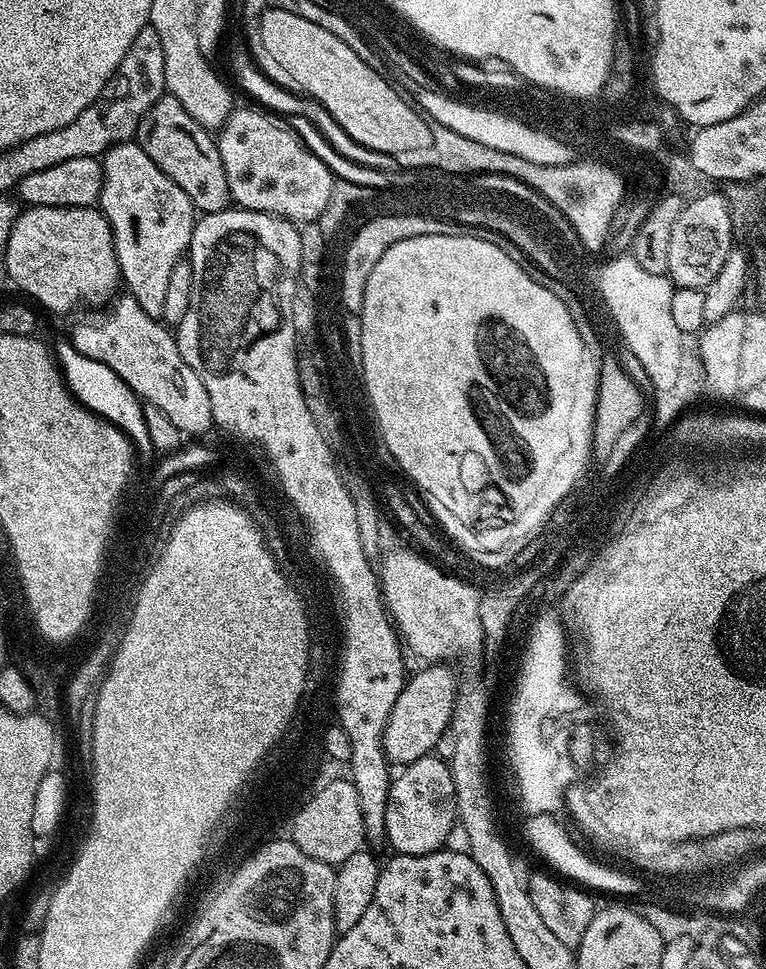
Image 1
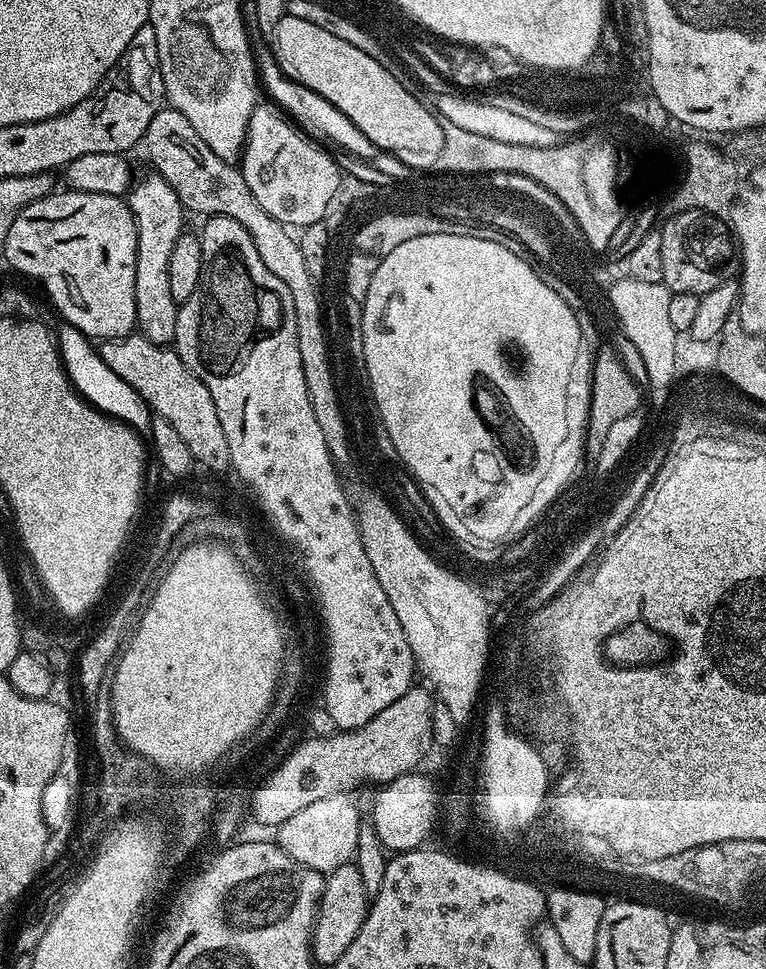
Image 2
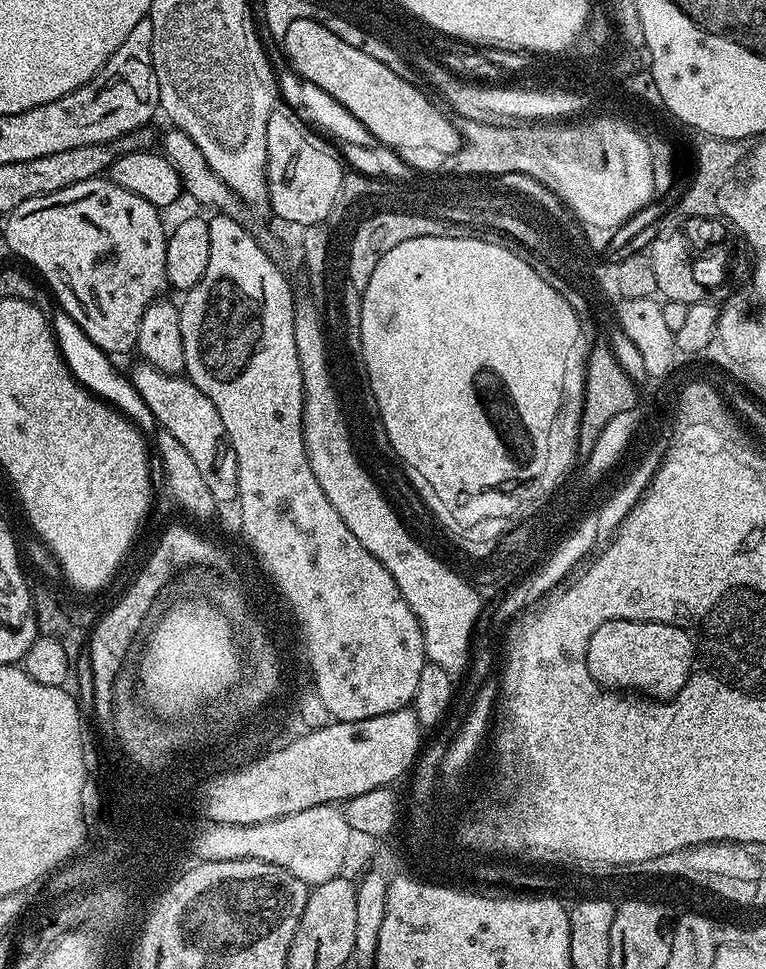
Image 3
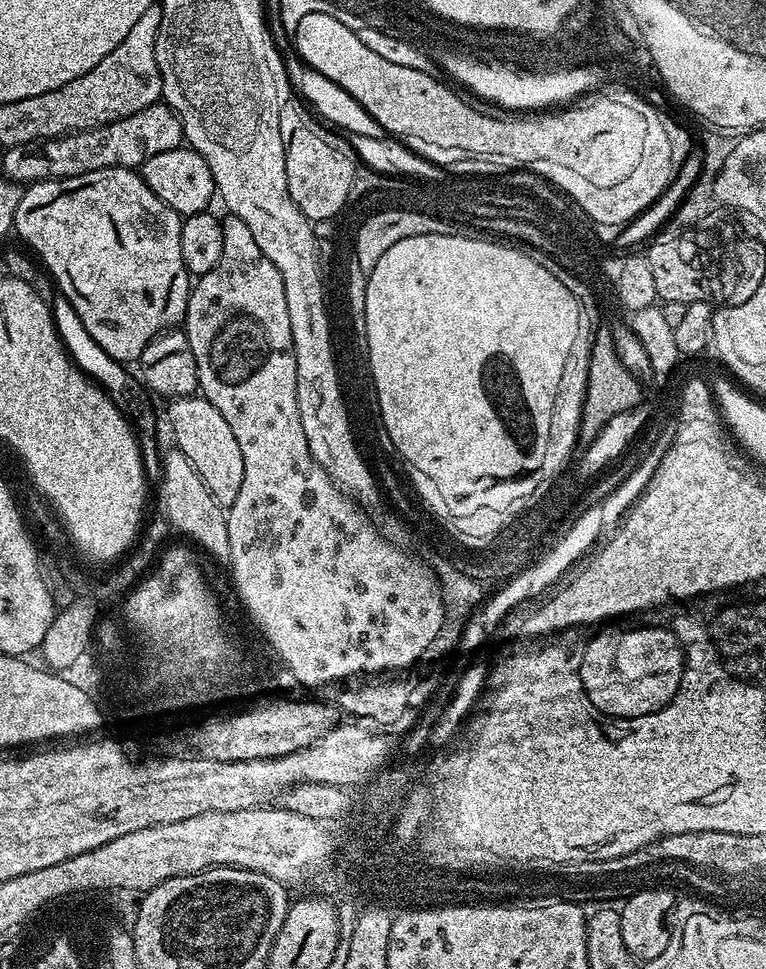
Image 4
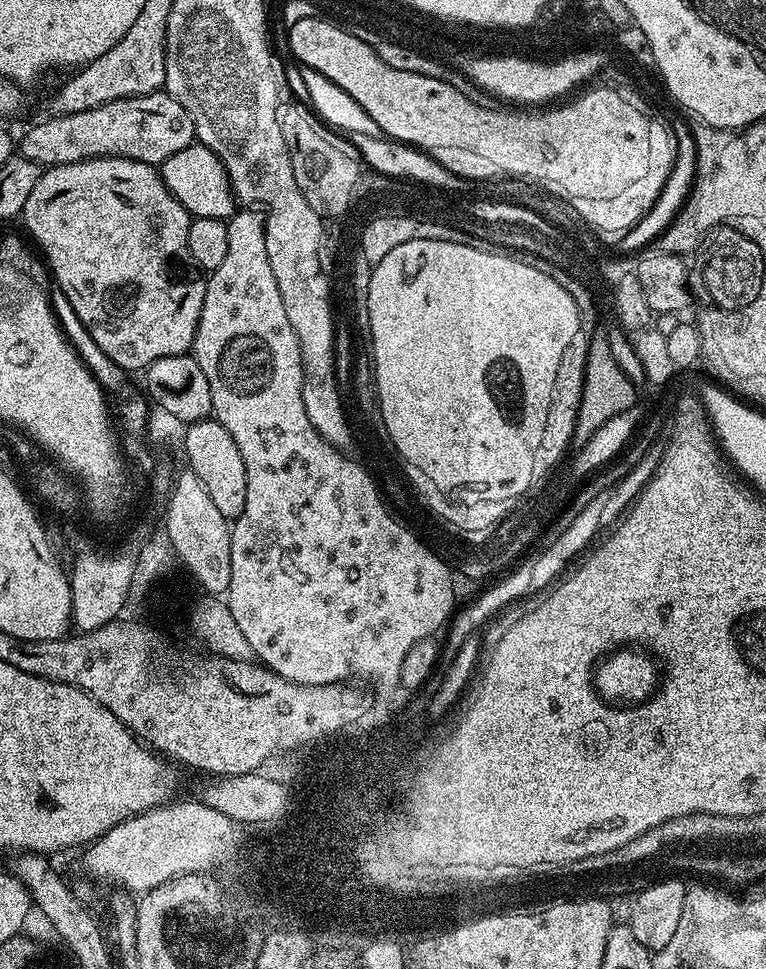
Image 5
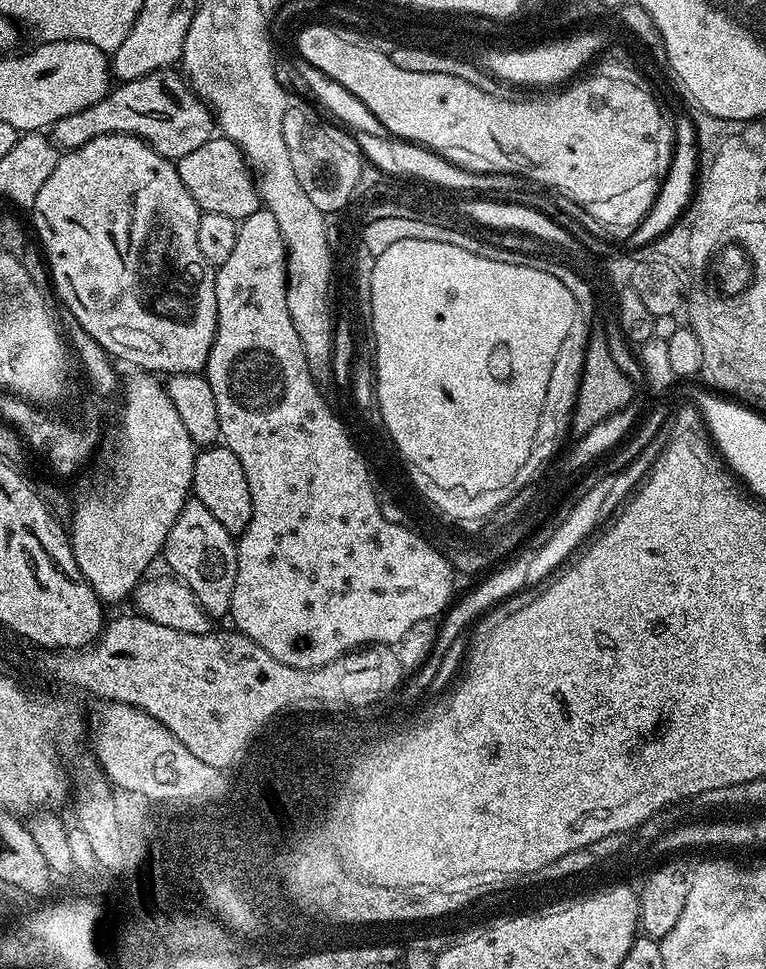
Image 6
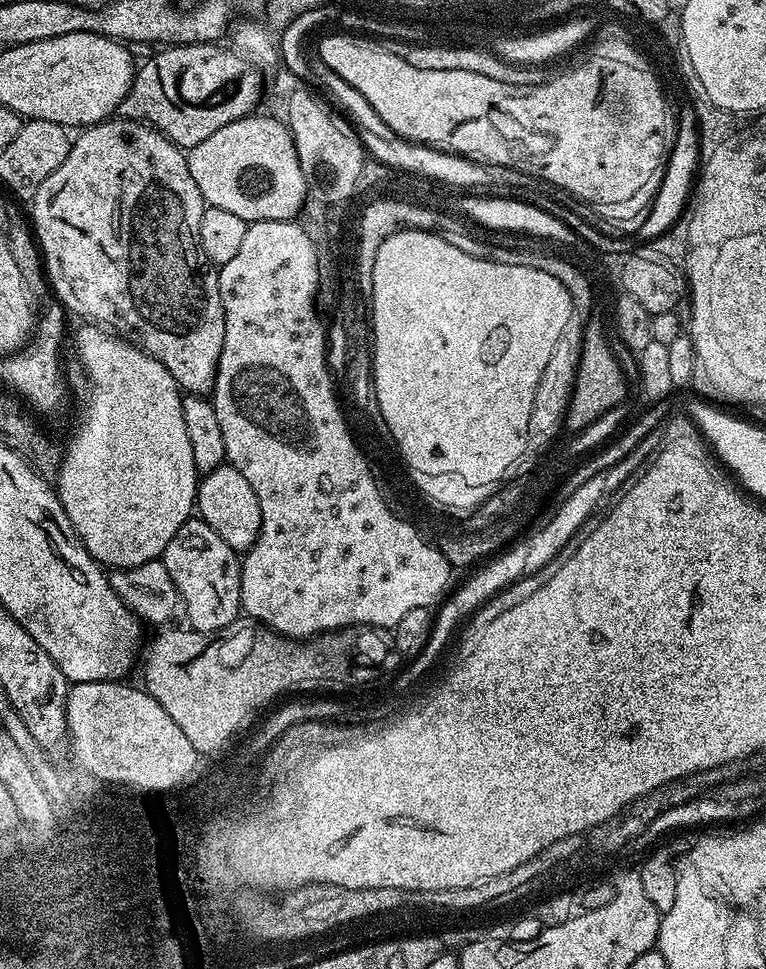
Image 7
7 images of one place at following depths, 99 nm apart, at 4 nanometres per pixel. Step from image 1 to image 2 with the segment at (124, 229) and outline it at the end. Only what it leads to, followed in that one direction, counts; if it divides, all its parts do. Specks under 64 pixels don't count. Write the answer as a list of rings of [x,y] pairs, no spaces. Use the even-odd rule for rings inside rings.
[[[147,174],[133,183],[126,196],[128,209],[136,218],[136,269],[134,270],[134,306],[139,335],[155,344],[171,345],[176,338],[179,307],[170,294],[170,250],[185,231],[186,210],[180,205],[178,194],[160,176]]]

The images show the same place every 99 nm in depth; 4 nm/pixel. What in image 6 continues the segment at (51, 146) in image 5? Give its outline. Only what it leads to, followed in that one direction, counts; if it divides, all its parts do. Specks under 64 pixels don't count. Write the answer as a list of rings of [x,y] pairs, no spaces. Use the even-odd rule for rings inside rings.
[[[164,68],[142,78],[117,83],[98,102],[94,102],[94,106],[88,106],[78,114],[70,114],[70,118],[62,118],[50,129],[52,143],[61,150],[81,148],[86,146],[86,142],[106,134],[139,136],[155,152],[175,162],[186,154],[194,154],[198,146],[213,139],[214,117],[211,108],[192,91],[191,84],[179,71]]]

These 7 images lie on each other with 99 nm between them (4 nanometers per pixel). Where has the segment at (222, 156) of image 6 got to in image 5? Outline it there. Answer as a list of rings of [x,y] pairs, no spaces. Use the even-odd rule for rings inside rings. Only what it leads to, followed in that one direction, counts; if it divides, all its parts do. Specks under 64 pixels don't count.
[[[193,142],[186,150],[178,150],[178,154],[170,154],[158,165],[158,171],[166,190],[182,202],[188,215],[193,218],[218,218],[227,221],[237,211],[238,204],[232,194],[228,181],[228,172],[222,162],[205,144]]]

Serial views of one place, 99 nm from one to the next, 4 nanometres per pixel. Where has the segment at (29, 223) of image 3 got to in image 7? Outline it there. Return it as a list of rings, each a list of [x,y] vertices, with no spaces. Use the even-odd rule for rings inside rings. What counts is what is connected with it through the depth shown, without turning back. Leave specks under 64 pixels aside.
[[[109,118],[101,124],[94,124],[90,128],[83,129],[77,136],[80,137],[72,140],[72,149],[68,151],[66,162],[62,162],[62,166],[58,166],[58,170],[54,170],[54,174],[50,174],[50,178],[46,178],[42,186],[38,186],[38,190],[30,201],[32,224],[36,227],[34,240],[42,253],[47,283],[49,285],[52,283],[57,298],[74,315],[81,316],[79,318],[81,321],[91,322],[120,334],[127,334],[155,360],[162,362],[166,370],[170,370],[170,374],[185,393],[208,396],[216,387],[216,367],[222,354],[226,322],[222,310],[217,269],[206,259],[204,251],[200,249],[198,225],[202,223],[202,214],[206,205],[194,178],[190,178],[187,155],[173,140],[165,138],[163,132],[139,120]]]

